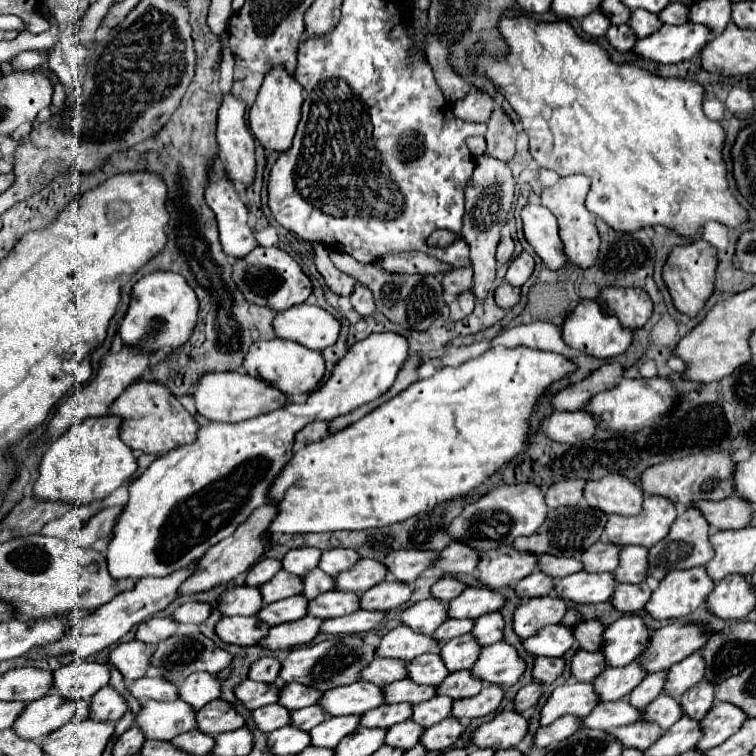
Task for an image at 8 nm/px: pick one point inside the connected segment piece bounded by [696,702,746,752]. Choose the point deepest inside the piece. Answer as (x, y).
(723, 720)

